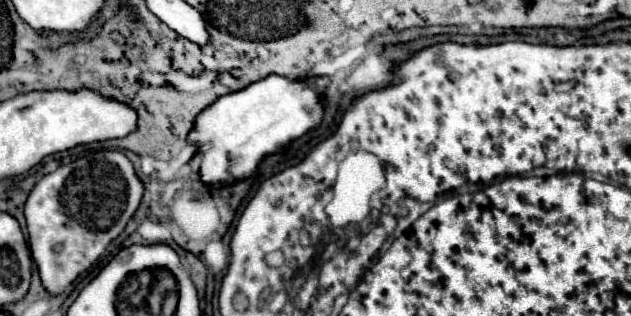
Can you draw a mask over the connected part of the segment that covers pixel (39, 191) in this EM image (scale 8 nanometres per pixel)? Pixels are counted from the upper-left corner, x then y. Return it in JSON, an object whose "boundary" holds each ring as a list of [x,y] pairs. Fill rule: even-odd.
{"boundary":[[[100,150],[64,164],[52,174],[46,174],[32,188],[24,206],[24,216],[32,258],[50,294],[60,294],[80,272],[88,270],[100,258],[106,246],[122,234],[128,220],[134,216],[142,194],[144,184],[132,162],[120,150]]]}

